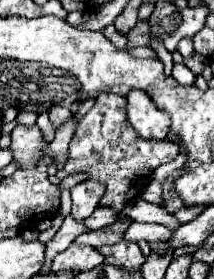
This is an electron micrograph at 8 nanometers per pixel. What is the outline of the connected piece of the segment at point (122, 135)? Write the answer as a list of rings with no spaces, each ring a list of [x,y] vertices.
[[[102,92],[96,98],[92,110],[78,122],[78,130],[70,142],[68,162],[64,170],[82,170],[88,172],[88,178],[104,182],[106,194],[100,200],[100,206],[108,206],[120,212],[130,200],[136,200],[150,174],[164,162],[170,162],[178,156],[178,146],[170,140],[144,140],[140,138],[126,118],[126,98],[120,94]]]

